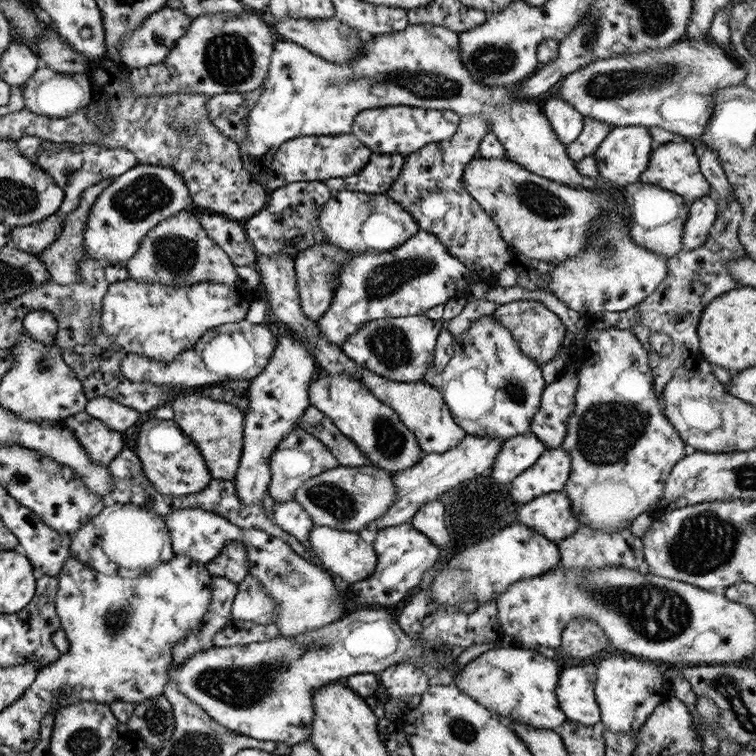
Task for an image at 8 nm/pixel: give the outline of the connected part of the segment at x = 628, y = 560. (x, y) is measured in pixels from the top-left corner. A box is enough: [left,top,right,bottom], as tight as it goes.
[555,524,647,574]

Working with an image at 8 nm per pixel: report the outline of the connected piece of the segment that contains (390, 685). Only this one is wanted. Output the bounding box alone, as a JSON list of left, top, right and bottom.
[377,662,429,702]

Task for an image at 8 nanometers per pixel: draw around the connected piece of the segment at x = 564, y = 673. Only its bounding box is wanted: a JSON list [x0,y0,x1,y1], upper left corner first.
[555,665,601,727]

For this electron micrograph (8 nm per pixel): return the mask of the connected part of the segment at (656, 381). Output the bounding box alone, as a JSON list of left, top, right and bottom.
[587,190,746,412]

